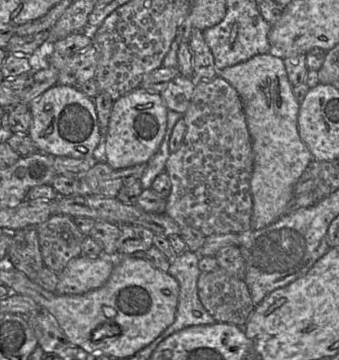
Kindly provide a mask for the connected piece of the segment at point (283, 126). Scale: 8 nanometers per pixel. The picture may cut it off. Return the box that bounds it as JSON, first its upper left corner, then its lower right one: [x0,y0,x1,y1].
[217,54,313,230]

